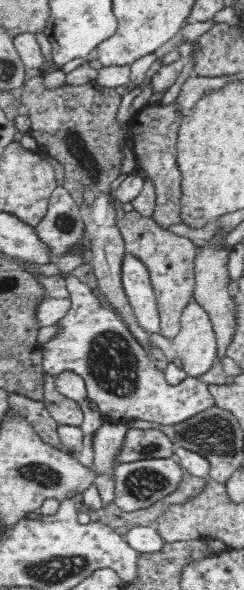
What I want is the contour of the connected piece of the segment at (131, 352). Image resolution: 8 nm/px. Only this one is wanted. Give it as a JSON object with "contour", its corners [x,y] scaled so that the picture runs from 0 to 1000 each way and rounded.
{"contour":[[[189,447],[184,453],[135,458],[143,466],[172,469],[242,466],[262,471],[291,505],[283,527],[238,546],[254,563],[213,580],[172,586],[180,627],[217,639],[258,631],[332,637],[357,675],[389,685],[422,715],[508,719],[537,712],[578,712],[680,722],[758,717],[889,688],[885,676],[861,668],[857,651],[820,647],[811,639],[766,636],[734,653],[693,651],[672,629],[648,629],[619,617],[602,597],[484,534],[426,522],[418,508],[311,468],[250,463],[225,447]]]}

